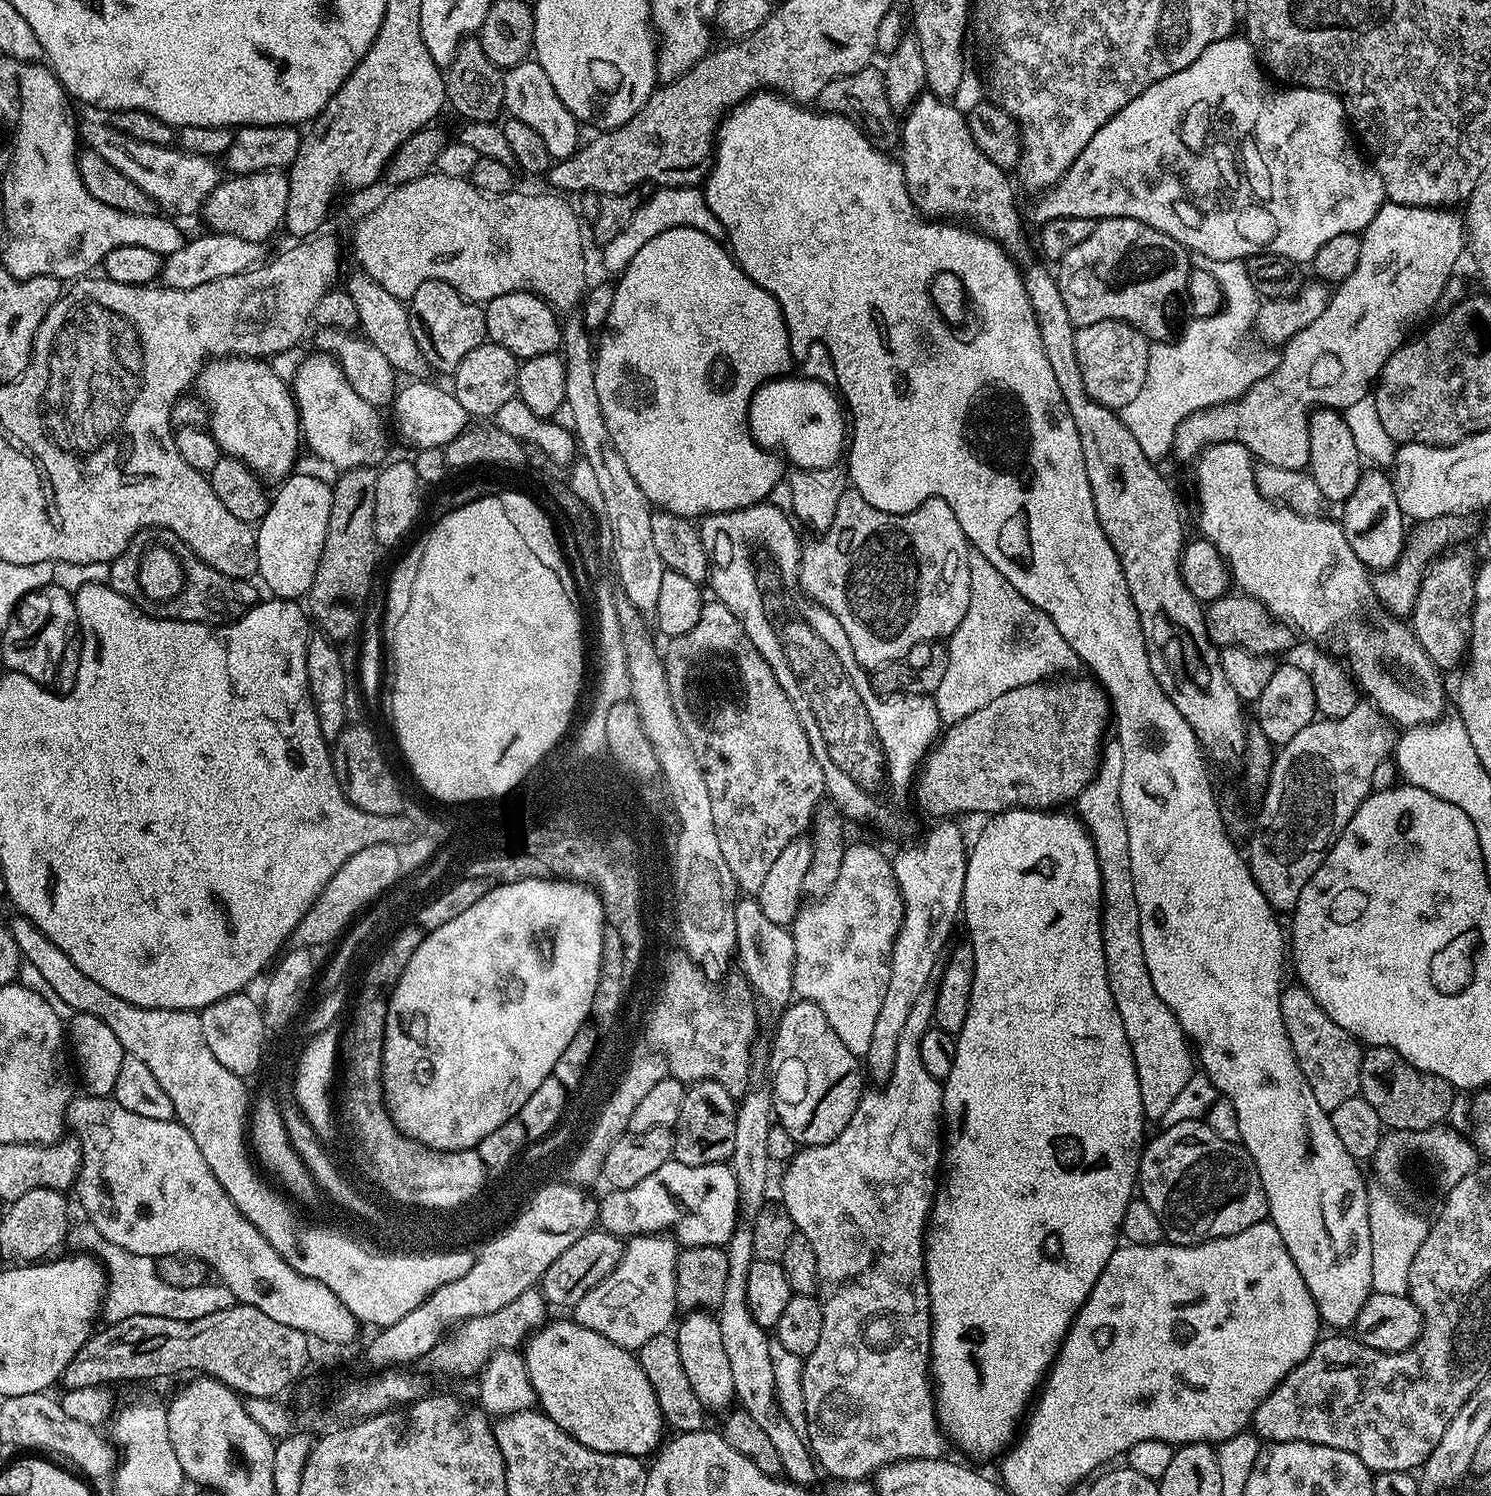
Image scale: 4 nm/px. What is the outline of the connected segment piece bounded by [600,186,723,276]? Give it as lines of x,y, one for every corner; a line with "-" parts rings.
657,187
652,197
645,199
631,216
630,222
622,228
621,233
616,234
609,243
601,247
602,262
605,268
613,276
623,273
634,256
642,250
650,238
656,237
666,230
674,228
700,229
708,236
716,239
723,237
723,228
716,215
709,209
709,204
704,199
703,191
693,187

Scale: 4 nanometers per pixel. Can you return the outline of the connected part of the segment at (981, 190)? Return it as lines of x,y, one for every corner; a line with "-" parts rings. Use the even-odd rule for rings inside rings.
925,90
920,93
920,97
912,103
912,107
903,117
898,159
900,165
904,167
908,193
925,217
959,218
1002,245
1005,252
1017,254
1016,252
1022,251
1027,246
1028,240
1024,237
1020,208
1016,205
1016,192
1008,181
1009,173
996,166
994,162
990,162
989,158
982,154
971,130
968,129
967,115
963,111
960,113
952,104
954,103

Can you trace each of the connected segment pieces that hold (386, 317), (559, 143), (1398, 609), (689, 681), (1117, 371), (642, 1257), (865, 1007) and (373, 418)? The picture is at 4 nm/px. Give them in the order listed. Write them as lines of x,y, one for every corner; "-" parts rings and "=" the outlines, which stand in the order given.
364,270
349,274
346,291
350,298
354,298
354,310
358,310
360,319
358,328
366,339
374,346
378,346
378,350
382,350
383,356
389,360
397,373
404,375
405,372
408,378
423,377
426,361
422,350
418,350
418,342
414,342
414,330
410,326
407,303
394,298
394,294
386,290
386,286
376,282
=
527,60
517,67
507,69
503,75
504,107
507,113
515,120
533,126
542,136
542,142
554,160
571,157
580,146
580,122
558,97
557,90
546,75
546,70
535,60
=
1455,514
1453,516
1439,516
1433,520
1422,520
1415,525
1416,528
1407,533
1404,541
1404,549
1398,558
1398,562
1392,568
1377,571
1372,576
1372,593
1387,611
1397,618
1411,617
1418,590
1429,564
1438,556
1444,555
1453,546
1459,545
1463,536
1472,532
1472,524
1467,515
=
723,602
705,603
698,626
681,636
671,637
668,656
663,657
664,671
672,698
694,698
708,718
712,744
708,752
691,748
700,767
707,770
706,790
710,790
710,810
714,810
714,826
724,852
724,861
736,879
739,891
759,893
762,881
778,854
794,839
809,831
816,809
826,796
822,766
812,753
806,730
798,718
798,710
782,690
778,678
770,670
762,654
750,642
746,630
=
1103,320
1077,328
1074,348
1078,350
1078,366
1082,366
1082,382
1086,382
1090,398
1107,408
1123,410
1126,402
1131,402
1142,390
1142,382
1146,382
1149,347
1144,333
1121,320
=
641,1234
631,1237
624,1249
624,1256
614,1271
575,1304
576,1323
629,1350
638,1350
646,1342
650,1342
650,1338
668,1332
677,1319
676,1312
678,1313
677,1255
678,1244
671,1235
=
849,843
845,847
838,880
834,882
833,888
823,899
805,903
800,911
796,913
796,919
790,925
794,942
794,954
796,955
796,960
793,962
793,993
799,999
808,1000
814,1006
818,1006
818,1010
822,1010
822,1014
826,1014
826,1022
830,1022
834,1034
838,1034
838,1038
842,1038
846,1050
853,1052
857,1058
867,1057
870,1050
870,1038
874,1038
874,1022
878,1018
878,1010
882,1010
882,998
886,998
886,986
890,982
890,970
892,969
892,947
896,941
896,935
903,917
904,899
894,876
891,859
887,855
884,857
872,844
=
319,350
313,353
313,356
308,354
303,357
294,377
294,395
296,409
300,411
303,443
312,447
318,459
333,464
337,470
379,465
385,459
388,436
376,413
379,412
377,405
366,402
366,398
350,386
334,356

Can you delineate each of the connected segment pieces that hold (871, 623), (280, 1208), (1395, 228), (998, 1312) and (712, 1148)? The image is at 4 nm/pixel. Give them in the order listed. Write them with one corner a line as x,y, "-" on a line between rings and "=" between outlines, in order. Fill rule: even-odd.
845,490
838,502
837,513
834,514
832,525
819,538
821,540
812,540
803,545
800,553
800,586
811,600
816,600
830,614
834,614
838,628
848,635
848,644
852,647
850,653
851,659
855,661
861,669
875,670
881,668
883,664
900,662
905,659
904,656
919,640
936,640
939,636
948,638
952,631
962,622
963,615
967,612
967,606
970,603
970,566
968,565
968,556
970,545
962,526
958,526
958,518
954,518
954,510
942,498
932,496
929,500
924,500
914,510
903,512
902,514
890,514
886,510
878,510
862,498
854,490
=
19,914
13,917
10,927
14,942
27,967
29,964
44,979
43,987
61,1005
64,1003
72,1008
73,1013
94,1014
94,1018
102,1018
102,1022
114,1030
114,1038
122,1042
125,1053
150,1068
150,1073
173,1102
175,1119
194,1138
214,1177
238,1211
261,1231
274,1250
298,1274
328,1286
356,1320
363,1325
376,1324
377,1329
390,1326
398,1322
398,1318
406,1318
406,1314
434,1294
434,1290
455,1282
470,1270
467,1255
441,1252
425,1257
425,1260
410,1262
396,1257
368,1255
350,1240
322,1230
310,1231
307,1226
312,1220
300,1217
299,1210
274,1185
267,1184
256,1173
258,1164
250,1151
250,1098
248,1100
248,1092
244,1089
245,1081
214,1058
202,1035
200,1016
195,1011
134,1006
126,1002
126,998
110,994
110,990
98,986
94,978
86,978
86,974
82,974
82,970
78,970
78,966
74,966
74,962
70,962
61,948
54,946
54,942
50,942
50,938
42,934
32,920
-
188,1088
216,1088
216,1102
208,1102
206,1094
206,1098
198,1098
196,1110
192,1104
188,1106
=
1384,203
1378,210
1378,214
1374,214
1371,222
1364,227
1360,241
1360,253
1358,254
1358,266
1354,270
1354,274
1350,274
1350,278
1346,278
1341,284
1335,285
1334,291
1331,293
1331,299
1328,301
1328,305
1322,311
1322,314
1318,315
1318,318
1315,318
1314,322
1306,326
1304,330
1299,330
1299,332
1282,345
1282,351
1279,353
1280,364
1278,367
1270,375
1263,376
1257,384
1250,386
1250,390
1246,390
1246,394
1242,394
1229,404
1219,404
1213,408
1200,408
1194,414
1187,416
1182,422
1178,422
1178,426
1172,435
1172,452
1174,456
1177,456
1180,460
1189,460
1189,462
1192,462
1212,444
1238,442
1242,446
1246,446
1253,457
1261,464
1278,466
1286,470
1307,469
1308,459
1310,458
1310,434
1308,433
1310,409
1313,406
1323,406
1330,409
1346,410
1350,406
1354,406
1354,402
1362,402
1362,398
1370,395
1380,375
1380,371
1384,369
1384,364
1392,357
1393,352
1409,339
1410,333
1408,331
1428,311
1431,310
1432,312
1437,307
1439,298
1443,294
1443,288
1457,271
1456,263
1459,262
1460,255
1463,252
1465,255
1466,220
1461,213
1459,216
1456,210
1449,210
1448,208
1415,208
1414,206
1406,206
1405,204
=
1010,808
1006,812
997,812
992,820
980,832
976,841
971,841
966,866
966,882
964,883
964,902
962,905
962,924
968,927
967,939
974,950
974,986
970,994
970,1010
966,1014
966,1022
962,1022
962,1030
955,1033
956,1053
954,1066
950,1066
950,1074
942,1081
944,1089
944,1111
942,1120
946,1125
946,1147
942,1152
942,1179
938,1184
936,1201
932,1203
930,1227
926,1233
926,1247
924,1249
924,1279
928,1286
928,1298
932,1301
932,1359
930,1361
930,1379
934,1385
934,1399
936,1402
936,1419
941,1429
946,1433
949,1441
956,1440
956,1444
964,1452
972,1456
999,1457
1017,1439
1018,1429
1037,1395
1038,1389
1046,1379
1046,1373
1051,1369
1064,1336
1072,1327
1078,1310
1086,1302
1090,1290
1094,1290
1094,1282
1106,1270
1106,1262
1117,1250
1121,1243
1120,1227
1122,1214
1126,1214
1126,1206
1134,1198
1140,1178
1140,1155
1144,1152
1146,1135
1144,1124
1146,1117
1142,1110
1142,1090
1138,1086
1138,1070
1134,1066
1134,1054
1130,1050
1130,1042
1126,1038
1126,1026
1122,1026
1122,1018
1118,1014
1118,1006
1114,1006
1114,998
1110,994
1110,986
1106,978
1106,954
1102,942
1102,926
1100,925
1100,911
1104,909
1104,887
1102,874
1099,870
1099,858
1095,852
1095,843
1089,835
1088,829
1080,817
1064,810
1041,810
1038,808
=
698,1080
687,1085
678,1118
674,1121
672,1155
686,1166
706,1166
731,1161
734,1154
734,1130
737,1101
713,1080

